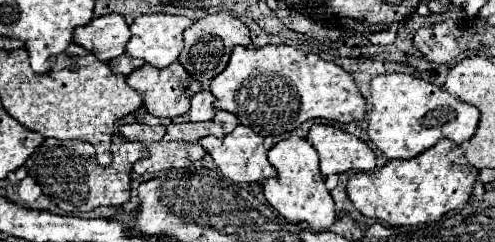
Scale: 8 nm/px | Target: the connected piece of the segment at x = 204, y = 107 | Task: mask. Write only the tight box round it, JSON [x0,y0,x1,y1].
[187,90,215,122]

